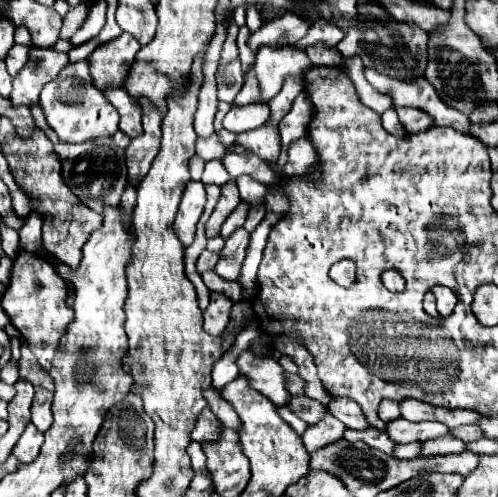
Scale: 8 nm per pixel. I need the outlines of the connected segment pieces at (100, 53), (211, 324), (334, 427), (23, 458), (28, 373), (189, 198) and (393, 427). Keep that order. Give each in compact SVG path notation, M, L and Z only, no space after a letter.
M122 33L120 37L102 43L88 57L90 75L98 89L106 89L106 85L122 85L122 77L126 77L126 69L134 63L140 45L130 37L130 33Z
M212 293L210 295L210 305L204 309L204 329L212 337L220 337L228 325L228 315L232 309L232 301Z
M326 413L322 421L318 421L316 425L310 425L310 427L304 431L302 441L304 441L306 451L312 453L314 449L332 443L334 439L338 441L342 435L344 435L344 423L338 421L334 415Z
M30 423L30 425L24 429L24 433L22 433L22 437L18 439L18 443L16 443L16 447L14 447L12 453L14 453L14 457L16 457L20 463L30 463L30 461L34 461L34 459L38 457L42 443L44 443L44 435Z
M36 361L30 369L19 368L21 379L27 380L35 387L42 387L48 391L54 391L54 381L48 371L45 371Z
M190 181L184 189L184 195L176 213L176 221L174 221L174 231L184 247L188 247L194 241L196 223L202 215L204 205L206 205L204 185L200 181Z
M398 417L388 423L386 433L394 443L414 443L414 441L426 441L440 435L448 435L448 427L442 423L412 423Z

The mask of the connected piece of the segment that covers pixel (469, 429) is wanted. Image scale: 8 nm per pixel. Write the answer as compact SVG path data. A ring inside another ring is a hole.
M462 425L462 427L454 427L454 429L450 429L450 435L454 435L456 439L462 439L464 443L468 443L468 441L476 441L476 439L480 439L480 437L482 437L480 427L476 427L476 425Z

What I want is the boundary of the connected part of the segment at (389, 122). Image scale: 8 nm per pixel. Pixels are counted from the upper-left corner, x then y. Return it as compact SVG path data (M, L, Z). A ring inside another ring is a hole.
M390 107L388 111L382 113L382 125L384 125L384 129L386 129L388 133L394 133L394 135L398 135L398 137L404 135L404 133L402 133L402 127L400 127L400 121L398 121L398 115L396 115L396 111L394 111L394 107Z

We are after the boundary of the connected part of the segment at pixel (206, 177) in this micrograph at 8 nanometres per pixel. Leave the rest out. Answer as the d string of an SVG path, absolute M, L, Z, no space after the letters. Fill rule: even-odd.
M210 161L210 163L206 163L206 169L204 169L200 181L202 181L204 185L208 185L208 183L224 185L224 183L230 181L230 175L228 175L228 171L224 169L222 161Z

